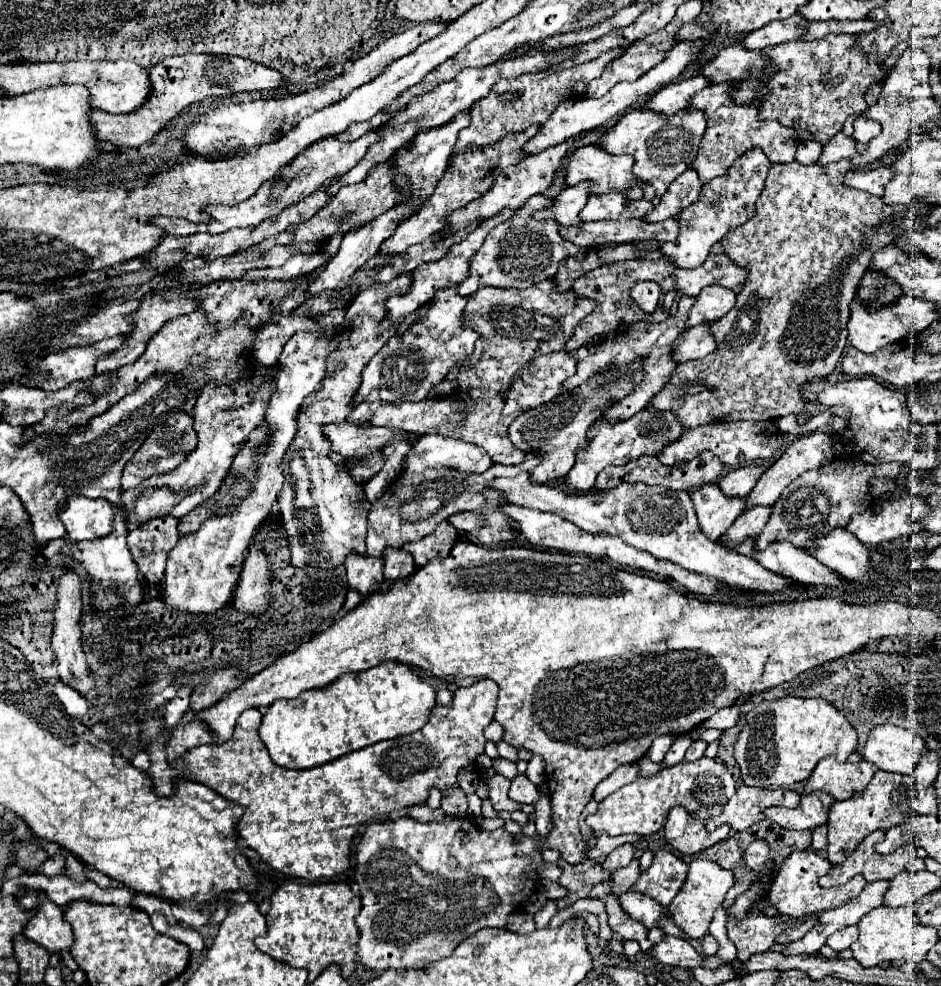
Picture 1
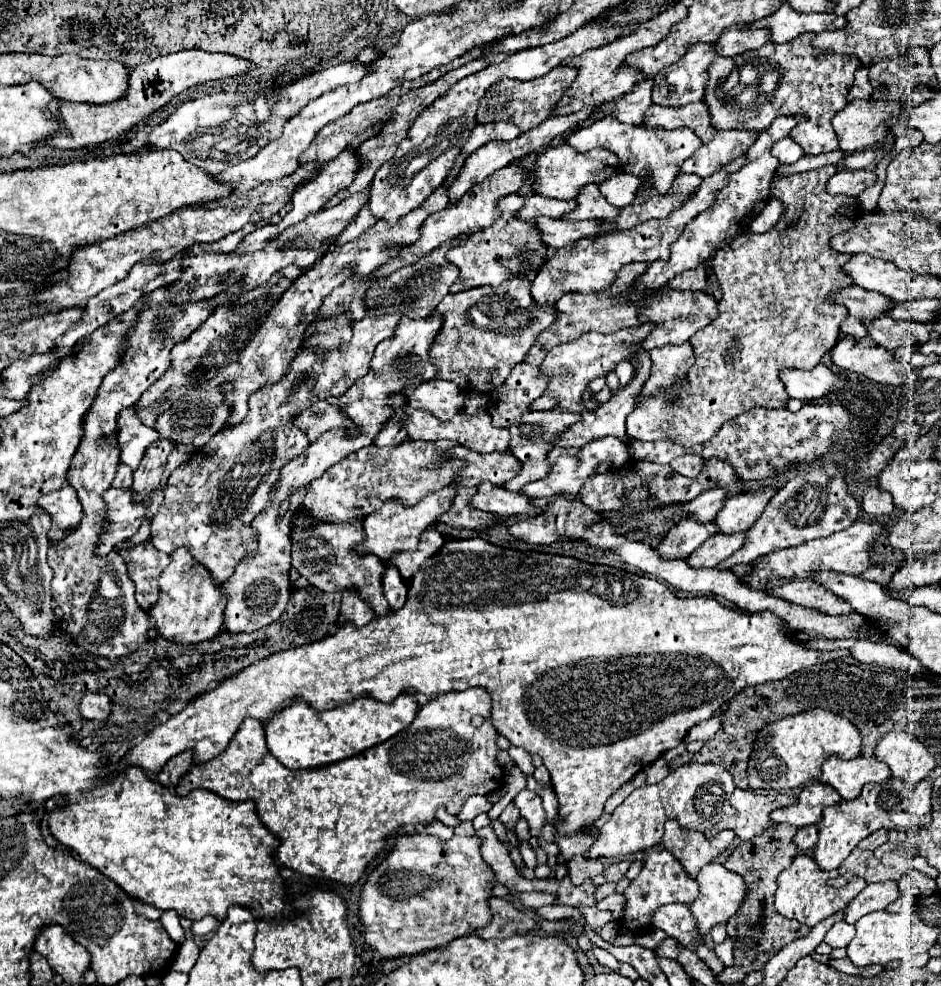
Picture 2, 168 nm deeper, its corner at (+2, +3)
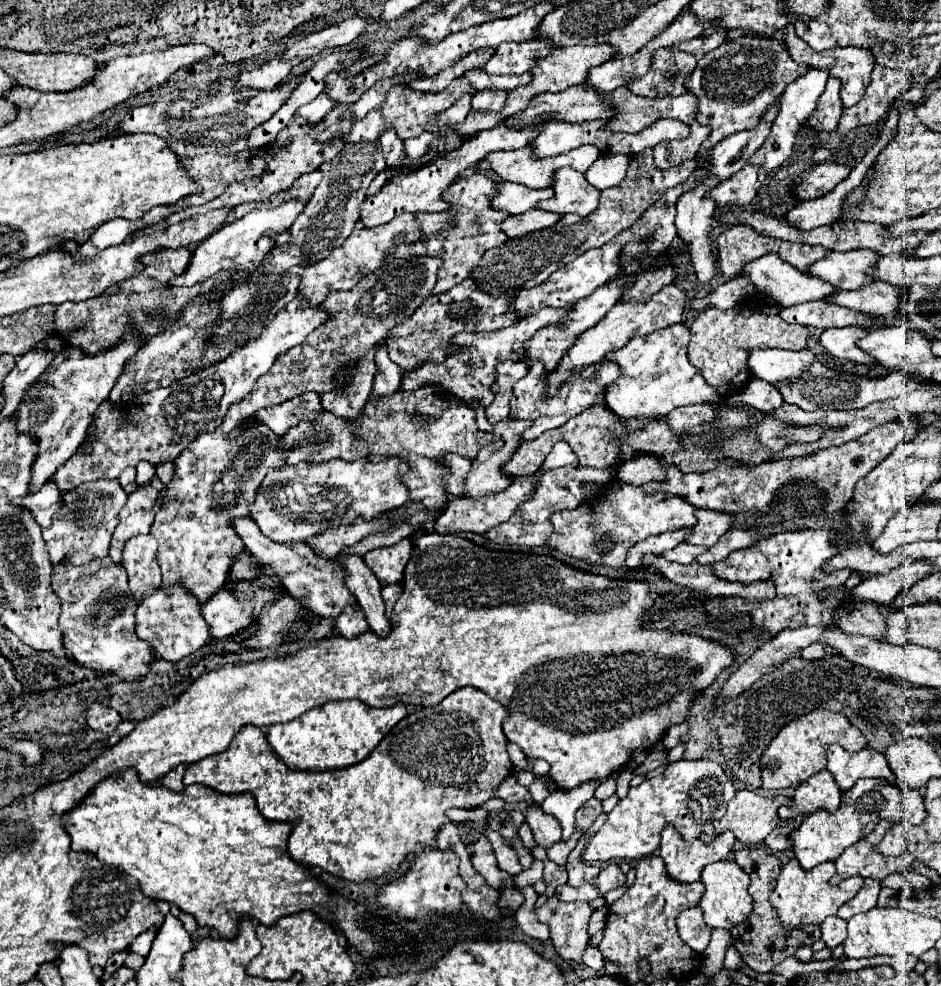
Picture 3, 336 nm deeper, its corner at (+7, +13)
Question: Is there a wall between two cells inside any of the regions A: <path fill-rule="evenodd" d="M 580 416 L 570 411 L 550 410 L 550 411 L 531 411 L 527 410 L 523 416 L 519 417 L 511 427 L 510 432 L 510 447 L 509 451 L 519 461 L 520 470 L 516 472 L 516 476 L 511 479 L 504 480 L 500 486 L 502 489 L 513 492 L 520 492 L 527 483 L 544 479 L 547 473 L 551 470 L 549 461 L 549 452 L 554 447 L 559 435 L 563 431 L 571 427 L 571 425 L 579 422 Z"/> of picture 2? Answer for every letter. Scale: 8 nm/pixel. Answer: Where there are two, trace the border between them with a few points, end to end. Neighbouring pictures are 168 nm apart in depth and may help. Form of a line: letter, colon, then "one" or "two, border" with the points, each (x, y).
A: one

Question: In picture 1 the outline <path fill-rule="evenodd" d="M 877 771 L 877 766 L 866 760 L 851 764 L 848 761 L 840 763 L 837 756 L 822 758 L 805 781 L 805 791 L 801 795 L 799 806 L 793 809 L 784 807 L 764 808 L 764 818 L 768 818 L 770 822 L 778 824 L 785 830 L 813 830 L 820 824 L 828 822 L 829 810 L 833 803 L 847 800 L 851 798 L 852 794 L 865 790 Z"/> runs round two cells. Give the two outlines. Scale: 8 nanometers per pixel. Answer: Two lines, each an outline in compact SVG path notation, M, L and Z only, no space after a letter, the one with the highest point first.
M837 756L825 757L805 781L804 794L823 791L831 794L835 801L847 800L852 794L865 790L877 771L877 766L866 760L851 764L840 763Z
M827 792L803 793L797 808L768 807L763 809L763 814L764 818L785 830L813 830L828 822L829 810L835 802Z

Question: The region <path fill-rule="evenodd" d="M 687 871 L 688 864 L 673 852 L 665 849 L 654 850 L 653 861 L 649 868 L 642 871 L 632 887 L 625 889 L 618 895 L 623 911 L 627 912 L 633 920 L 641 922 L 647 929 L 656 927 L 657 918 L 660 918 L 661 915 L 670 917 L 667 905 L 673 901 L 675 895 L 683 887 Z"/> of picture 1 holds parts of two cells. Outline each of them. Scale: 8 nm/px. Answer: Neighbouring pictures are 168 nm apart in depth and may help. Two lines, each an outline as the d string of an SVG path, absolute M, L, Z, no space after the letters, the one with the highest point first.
M654 850L653 861L642 871L632 886L644 896L649 896L660 906L666 907L683 887L687 877L688 864L669 850Z
M632 887L622 891L618 897L623 911L627 912L633 920L641 922L647 929L656 927L657 918L660 918L661 915L670 917L667 906L660 906L649 896L632 890Z

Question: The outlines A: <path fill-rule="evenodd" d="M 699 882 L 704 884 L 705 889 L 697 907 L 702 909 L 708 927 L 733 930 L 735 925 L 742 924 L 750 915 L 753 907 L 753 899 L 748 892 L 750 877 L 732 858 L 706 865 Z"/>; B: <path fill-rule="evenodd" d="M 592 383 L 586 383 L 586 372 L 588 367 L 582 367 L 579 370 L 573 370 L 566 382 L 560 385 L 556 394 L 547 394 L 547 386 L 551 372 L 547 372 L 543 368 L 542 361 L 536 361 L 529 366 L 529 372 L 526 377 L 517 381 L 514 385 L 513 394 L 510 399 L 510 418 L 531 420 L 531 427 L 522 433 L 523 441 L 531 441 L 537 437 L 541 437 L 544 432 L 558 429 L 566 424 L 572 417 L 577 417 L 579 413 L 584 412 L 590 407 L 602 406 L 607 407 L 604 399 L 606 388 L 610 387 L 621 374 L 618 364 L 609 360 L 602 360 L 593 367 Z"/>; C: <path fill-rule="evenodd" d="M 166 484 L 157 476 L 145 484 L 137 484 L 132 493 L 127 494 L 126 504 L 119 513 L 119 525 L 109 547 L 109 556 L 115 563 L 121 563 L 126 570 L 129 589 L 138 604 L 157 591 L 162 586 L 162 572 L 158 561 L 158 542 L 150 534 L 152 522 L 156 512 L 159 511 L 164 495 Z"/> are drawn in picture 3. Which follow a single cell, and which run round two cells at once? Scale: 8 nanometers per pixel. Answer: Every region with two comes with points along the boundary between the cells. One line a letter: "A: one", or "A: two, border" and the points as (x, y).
A: one
B: one
C: two, border (149, 534), (144, 533), (132, 536), (123, 545), (121, 562)

